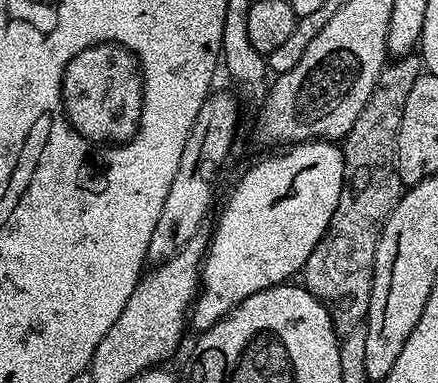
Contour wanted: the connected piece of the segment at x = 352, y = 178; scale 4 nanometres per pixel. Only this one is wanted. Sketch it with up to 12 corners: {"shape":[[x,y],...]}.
{"shape":[[384,65],[341,141],[341,195],[301,270],[336,333],[367,319],[405,192],[401,111],[422,72]]}

